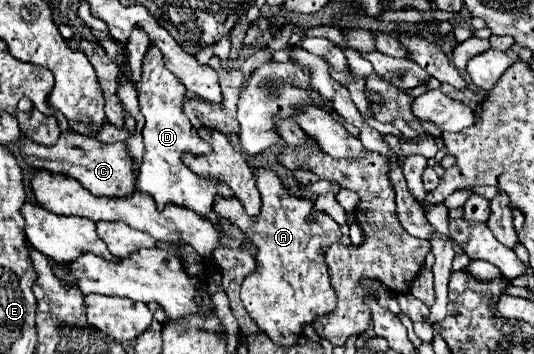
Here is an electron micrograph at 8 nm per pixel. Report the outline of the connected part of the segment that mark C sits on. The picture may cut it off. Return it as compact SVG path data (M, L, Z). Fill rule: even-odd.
M63 132L57 140L55 146L47 148L41 144L35 144L31 140L23 140L21 146L21 156L29 166L35 168L45 168L55 174L65 174L73 176L79 180L93 196L131 196L135 190L135 168L133 168L133 158L129 156L129 148L125 142L113 142L113 144L103 144L93 136L83 136L77 132Z

